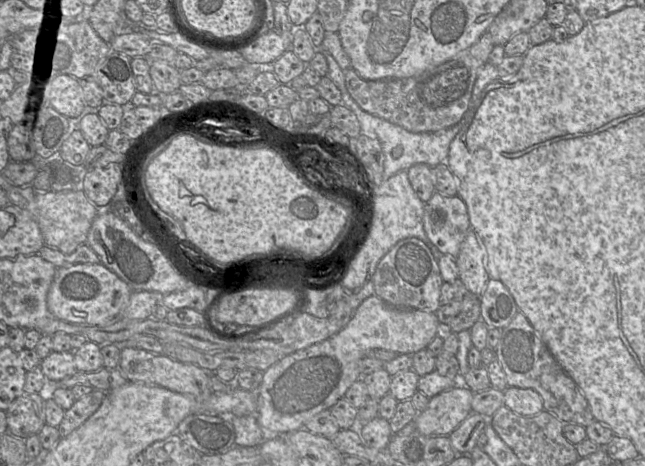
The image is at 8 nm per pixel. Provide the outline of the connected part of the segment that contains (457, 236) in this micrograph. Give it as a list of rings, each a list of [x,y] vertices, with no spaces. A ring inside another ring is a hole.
[[[435,191],[425,203],[423,225],[433,244],[443,254],[456,258],[471,229],[465,201],[460,196],[446,196]]]

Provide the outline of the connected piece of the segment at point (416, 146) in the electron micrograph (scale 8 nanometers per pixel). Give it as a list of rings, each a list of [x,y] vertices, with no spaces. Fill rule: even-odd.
[[[355,108],[353,112],[360,122],[361,134],[376,138],[381,144],[384,154],[384,179],[388,179],[398,172],[407,171],[415,164],[424,163],[434,167],[446,162],[450,144],[461,129],[460,125],[453,125],[442,131],[414,133],[397,124],[372,115],[361,108]]]

